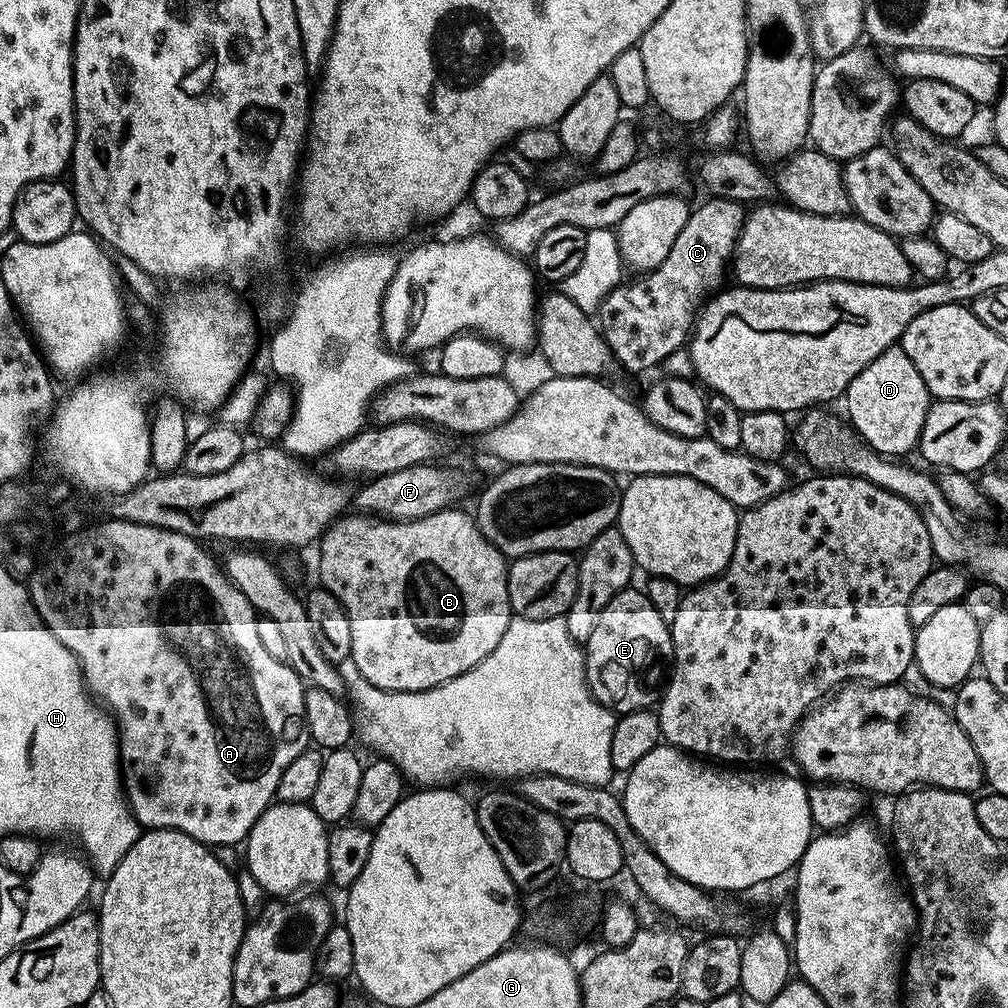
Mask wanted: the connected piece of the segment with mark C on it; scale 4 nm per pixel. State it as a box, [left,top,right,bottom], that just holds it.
[598,197,746,372]

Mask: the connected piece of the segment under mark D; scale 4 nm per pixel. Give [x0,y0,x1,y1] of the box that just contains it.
[846,346,930,458]

